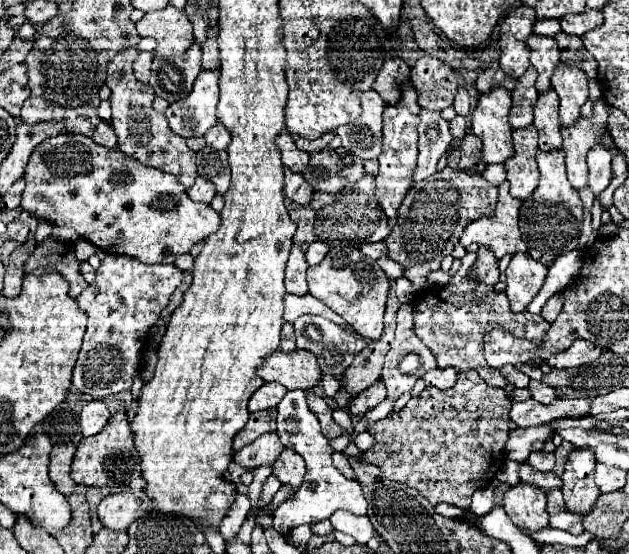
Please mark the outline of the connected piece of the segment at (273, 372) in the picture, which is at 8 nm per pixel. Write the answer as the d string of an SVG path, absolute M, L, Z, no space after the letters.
M276 349L274 355L266 357L258 367L258 375L264 381L282 383L286 389L312 389L322 377L316 357L304 349L292 353Z

